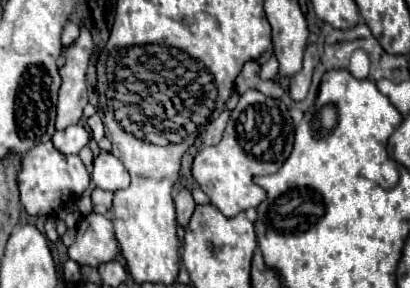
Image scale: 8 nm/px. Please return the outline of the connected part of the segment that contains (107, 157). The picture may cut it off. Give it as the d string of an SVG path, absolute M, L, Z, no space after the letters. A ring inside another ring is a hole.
M102 151L96 159L94 159L94 171L92 171L92 181L96 187L100 189L108 189L108 191L118 191L128 187L130 183L130 175L124 169L122 161L116 159L112 153Z

